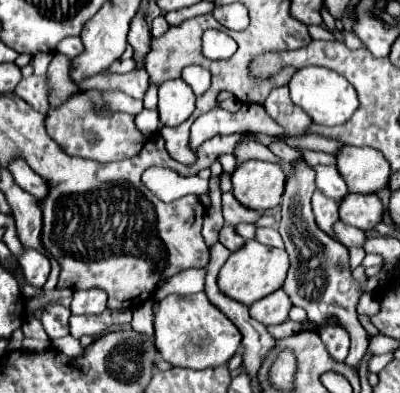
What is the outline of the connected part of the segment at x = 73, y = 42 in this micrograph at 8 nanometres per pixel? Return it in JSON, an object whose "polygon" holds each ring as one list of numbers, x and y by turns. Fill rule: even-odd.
{"polygon":[[69,37,69,39,63,39,63,41,55,47,55,51,63,53,63,55,67,55,67,57,75,57,77,53,83,51,83,43,81,43,79,37]]}

